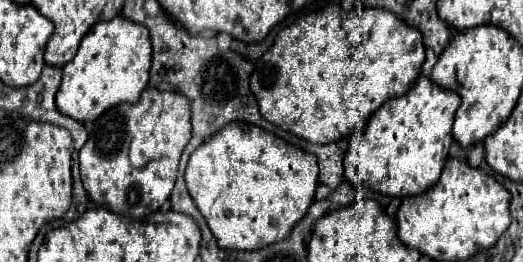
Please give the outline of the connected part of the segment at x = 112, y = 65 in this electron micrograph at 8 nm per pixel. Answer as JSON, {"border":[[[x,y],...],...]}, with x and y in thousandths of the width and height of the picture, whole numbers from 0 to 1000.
{"border":[[[237,65],[184,88],[157,149],[145,218],[122,248],[107,408],[153,469],[184,462],[199,424],[229,393],[264,393],[268,355],[283,332],[287,286],[287,134],[272,88]]]}

